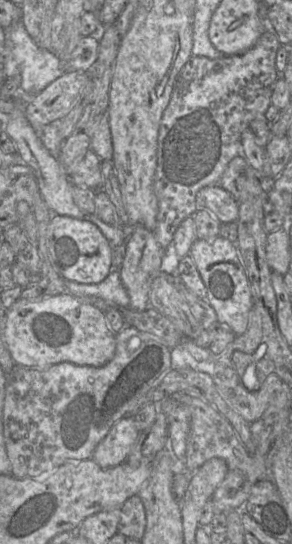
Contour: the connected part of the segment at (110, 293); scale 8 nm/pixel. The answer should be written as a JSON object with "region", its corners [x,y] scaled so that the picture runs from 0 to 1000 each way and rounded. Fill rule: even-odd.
{"region":[[[384,496],[377,504],[336,522],[284,522],[226,517],[229,539],[257,546],[339,546],[394,557],[411,566],[445,566],[445,550],[421,526],[411,502]]]}

